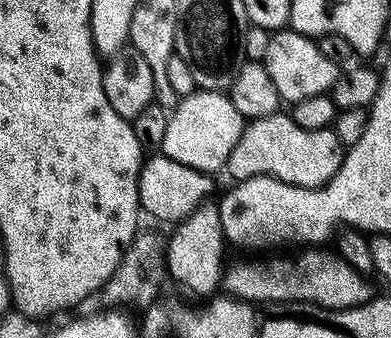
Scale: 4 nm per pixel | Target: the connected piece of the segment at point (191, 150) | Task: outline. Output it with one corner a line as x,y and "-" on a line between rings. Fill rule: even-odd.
197,90
189,96
181,96
176,101
176,107
168,112
166,134
162,145
163,155
174,162
182,162
182,166
190,166
199,172
216,174
223,169
230,158
230,150
238,146
238,138
244,132
246,121
238,110
234,110
234,102
224,90

